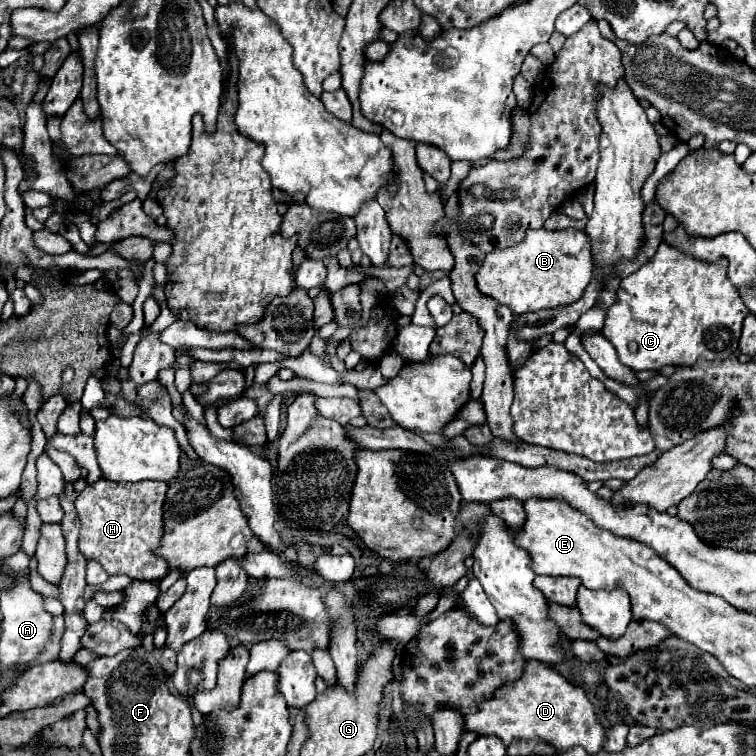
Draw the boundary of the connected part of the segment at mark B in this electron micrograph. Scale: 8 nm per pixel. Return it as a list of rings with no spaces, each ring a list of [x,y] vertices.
[[[528,231],[520,245],[508,249],[496,249],[486,255],[486,261],[476,275],[478,289],[508,305],[516,315],[540,309],[554,309],[578,301],[592,279],[592,255],[590,239],[584,231]]]

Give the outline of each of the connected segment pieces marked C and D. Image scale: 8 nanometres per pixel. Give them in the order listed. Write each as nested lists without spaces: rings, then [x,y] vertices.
[[[662,243],[654,257],[644,263],[636,273],[620,281],[618,303],[606,313],[604,337],[616,347],[622,365],[632,371],[662,369],[664,365],[694,365],[698,359],[728,359],[738,351],[742,321],[748,315],[738,289],[726,277],[726,261],[716,263],[698,261],[680,253],[678,249]]]
[[[526,661],[520,679],[504,683],[490,699],[478,703],[476,713],[464,715],[464,731],[496,735],[504,745],[510,745],[512,739],[544,739],[552,743],[558,753],[576,745],[584,747],[588,753],[598,753],[606,737],[584,689],[570,685],[558,671],[538,661]]]

